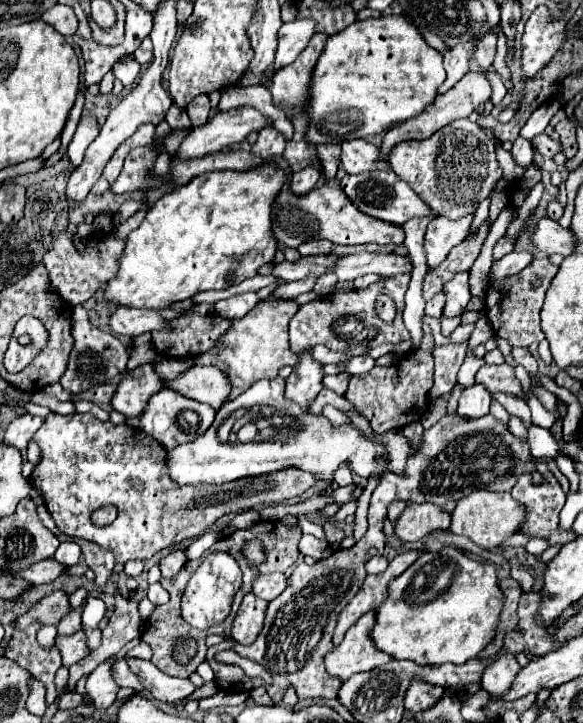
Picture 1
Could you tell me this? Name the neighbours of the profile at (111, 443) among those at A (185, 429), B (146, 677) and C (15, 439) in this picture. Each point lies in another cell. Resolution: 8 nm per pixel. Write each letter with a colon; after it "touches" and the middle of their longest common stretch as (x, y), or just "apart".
A: touches (154, 437)
B: apart
C: touches (37, 429)

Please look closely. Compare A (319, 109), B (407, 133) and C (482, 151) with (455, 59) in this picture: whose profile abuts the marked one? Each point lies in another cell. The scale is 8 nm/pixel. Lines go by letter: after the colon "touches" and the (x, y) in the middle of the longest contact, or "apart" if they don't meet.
A: touches (445, 75)
B: touches (454, 84)
C: apart

